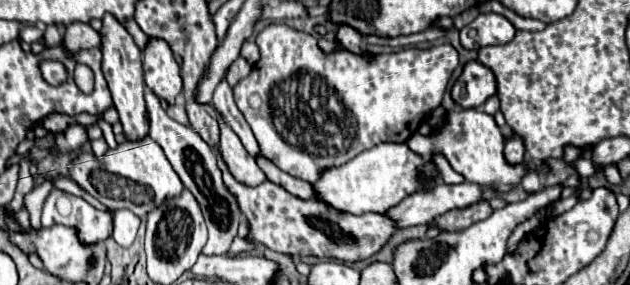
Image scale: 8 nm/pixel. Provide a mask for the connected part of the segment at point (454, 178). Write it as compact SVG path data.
M435 154L433 156L433 162L439 166L439 170L441 170L441 176L443 176L443 180L447 182L447 184L461 184L465 178L461 178L461 174L457 174L451 166L449 166L449 162L441 156L441 154Z

